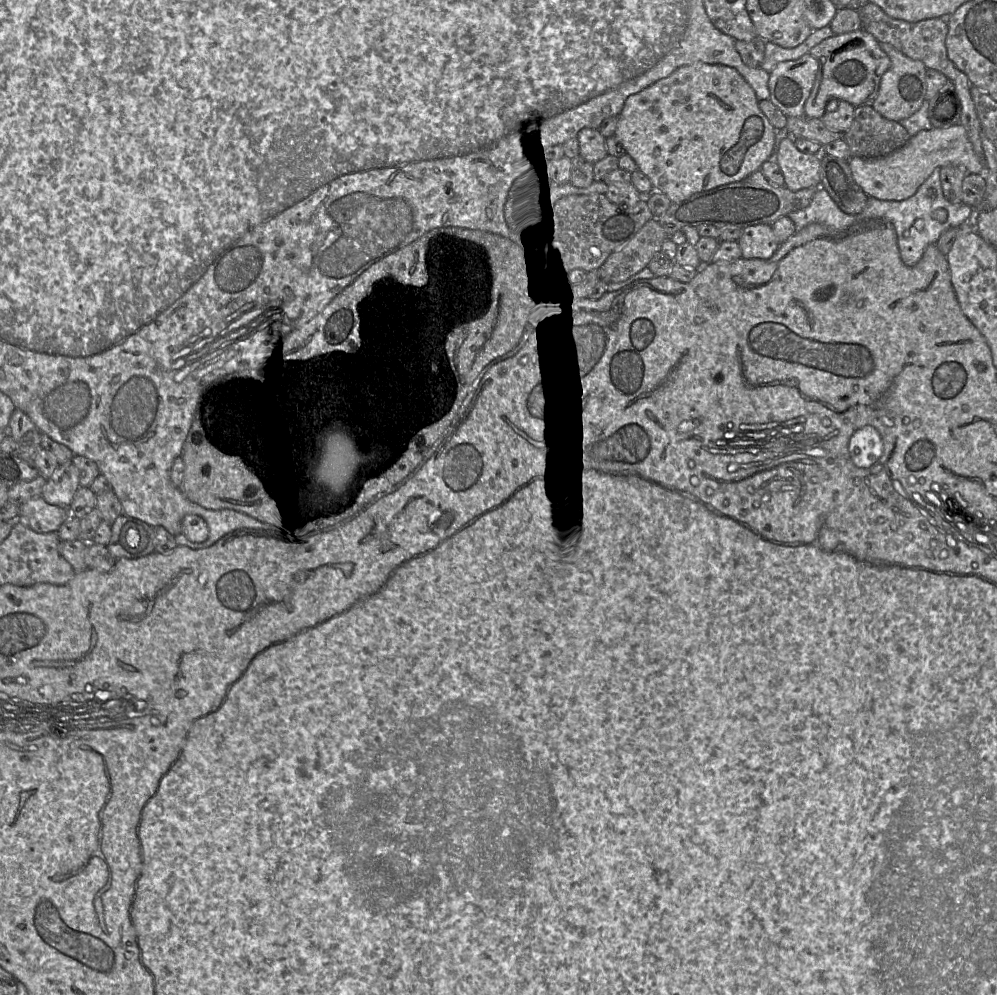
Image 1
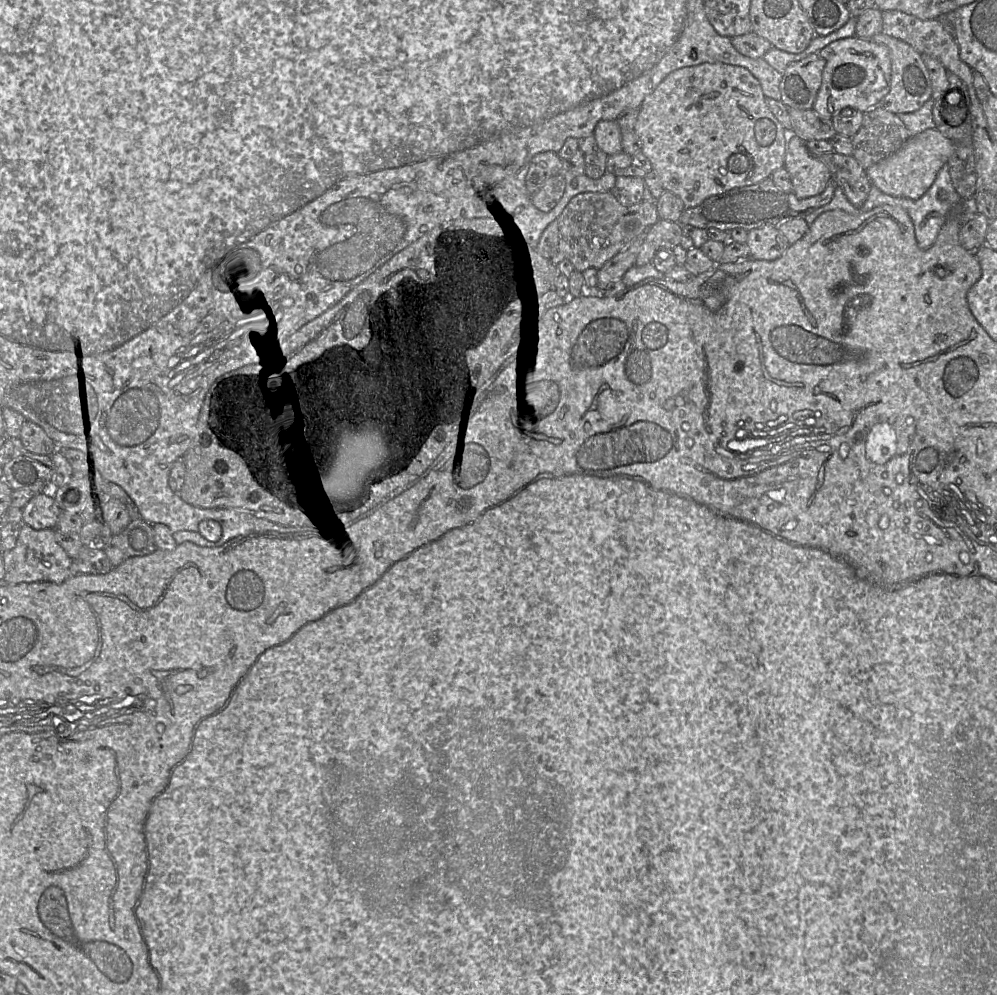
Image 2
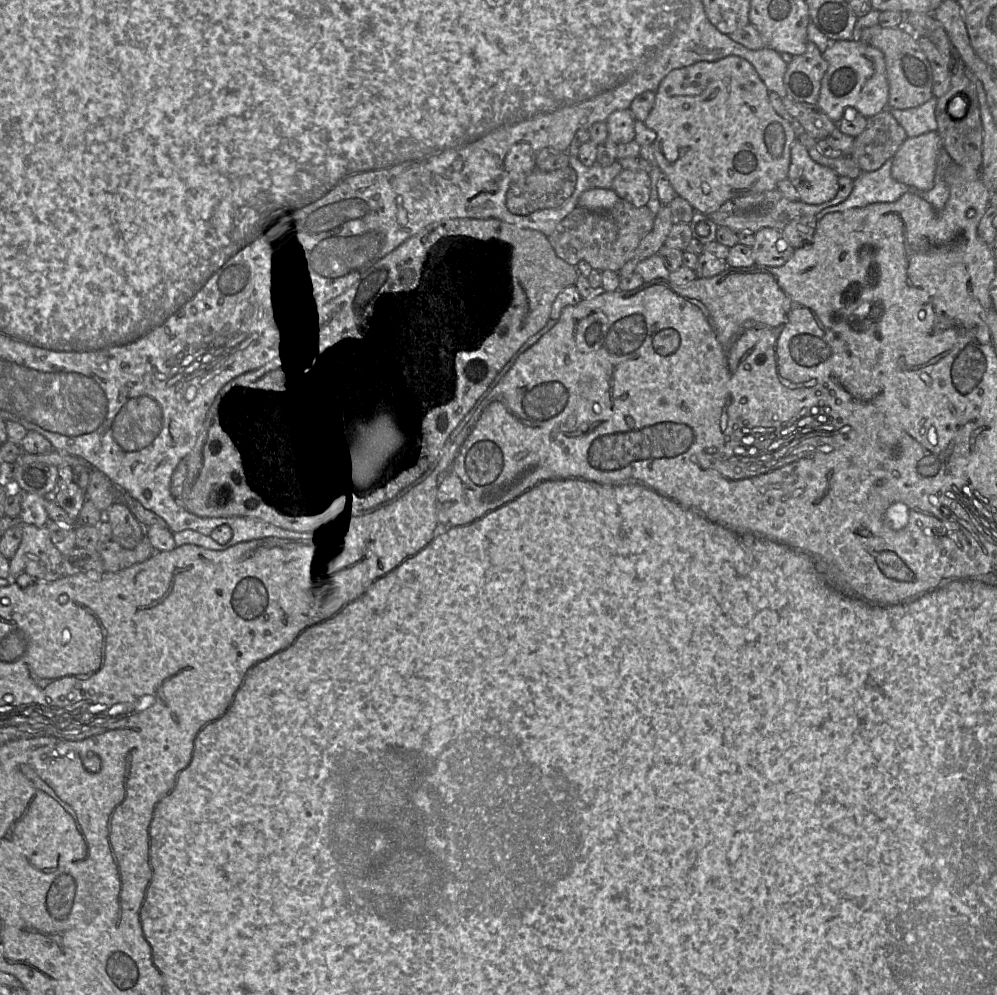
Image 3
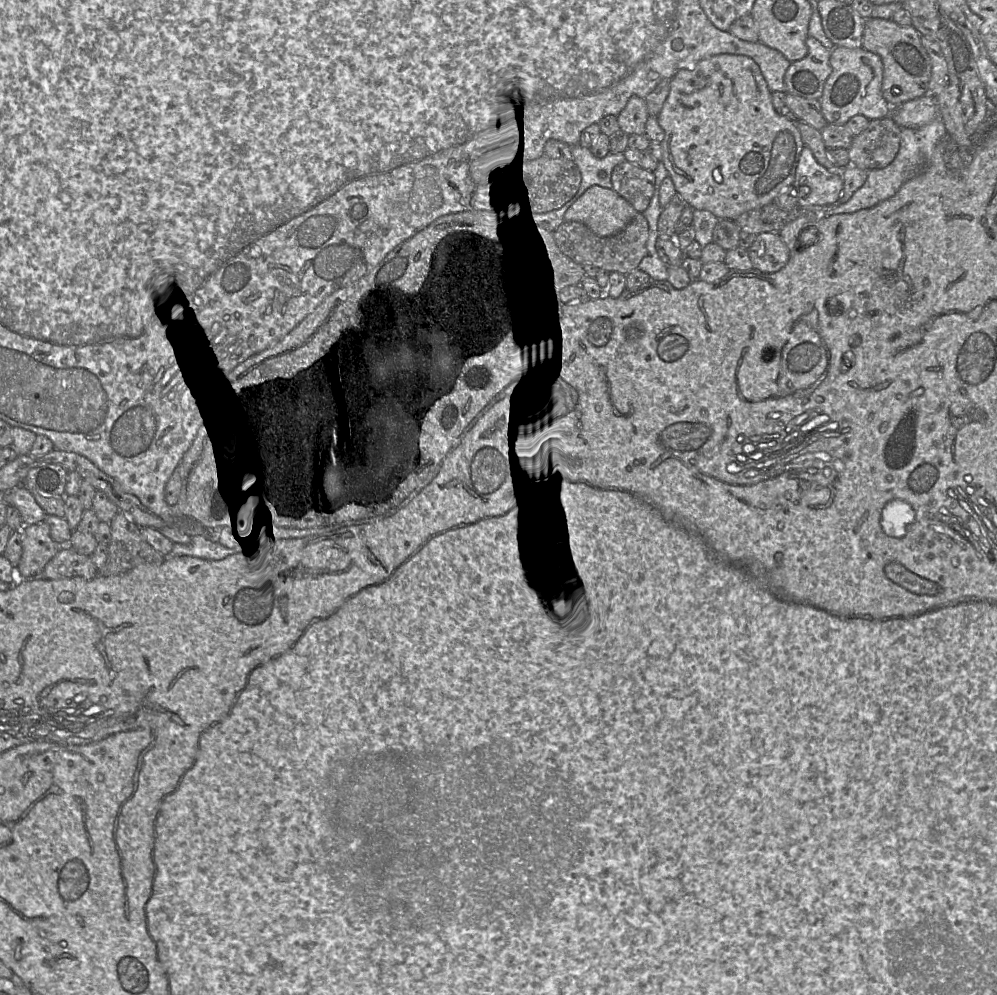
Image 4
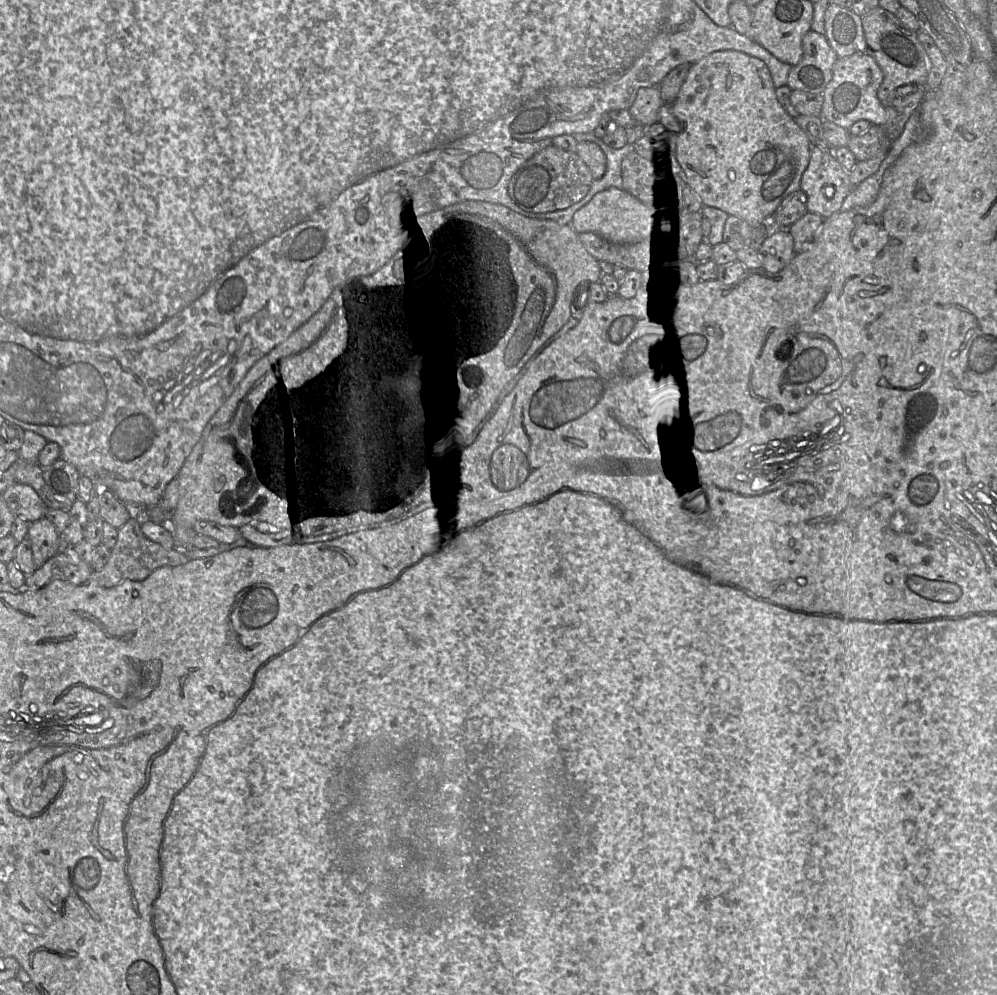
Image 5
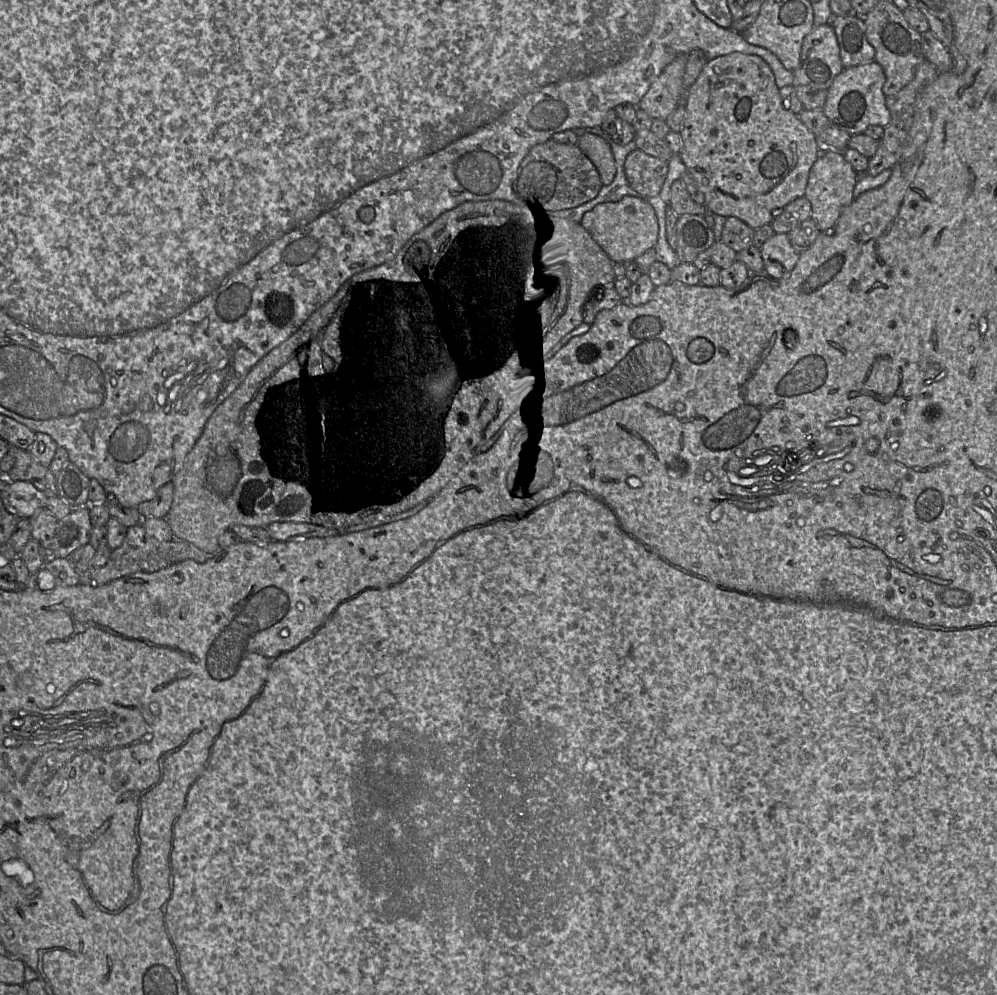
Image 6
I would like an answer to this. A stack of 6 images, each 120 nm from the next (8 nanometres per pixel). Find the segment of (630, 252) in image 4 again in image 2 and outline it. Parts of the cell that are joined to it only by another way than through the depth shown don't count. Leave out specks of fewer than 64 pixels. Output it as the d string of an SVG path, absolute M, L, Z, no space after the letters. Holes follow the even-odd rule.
M611 191L582 193L572 198L562 214L545 229L537 242L537 251L556 265L569 260L580 273L590 268L599 270L659 220L656 201L624 206Z

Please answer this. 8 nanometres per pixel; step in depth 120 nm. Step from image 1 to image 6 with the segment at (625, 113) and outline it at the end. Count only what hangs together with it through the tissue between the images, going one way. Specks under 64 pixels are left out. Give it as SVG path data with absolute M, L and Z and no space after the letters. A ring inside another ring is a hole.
M733 52L708 60L696 81L687 89L684 107L685 119L683 127L679 132L681 136L679 156L686 167L686 171L692 176L698 188L703 192L705 197L704 205L709 212L724 217L736 217L756 230L765 224L771 224L777 212L792 200L804 196L809 171L816 161L818 150L822 145L819 138L801 122L797 114L783 106L774 74L761 57Z

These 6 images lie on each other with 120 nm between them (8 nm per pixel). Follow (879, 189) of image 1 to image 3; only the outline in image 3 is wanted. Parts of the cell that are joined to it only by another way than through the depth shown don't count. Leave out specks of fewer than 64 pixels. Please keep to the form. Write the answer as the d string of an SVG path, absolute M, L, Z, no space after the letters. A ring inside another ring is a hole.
M937 131L907 137L893 156L892 177L914 189L929 190L934 184L937 156L942 147Z

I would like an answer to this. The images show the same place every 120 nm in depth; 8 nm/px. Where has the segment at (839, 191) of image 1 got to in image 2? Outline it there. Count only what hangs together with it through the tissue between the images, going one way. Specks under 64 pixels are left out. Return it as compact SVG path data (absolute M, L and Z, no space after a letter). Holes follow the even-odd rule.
M831 152L814 156L826 165L831 181L842 188L854 206L861 206L865 202L872 183L866 170L852 155Z

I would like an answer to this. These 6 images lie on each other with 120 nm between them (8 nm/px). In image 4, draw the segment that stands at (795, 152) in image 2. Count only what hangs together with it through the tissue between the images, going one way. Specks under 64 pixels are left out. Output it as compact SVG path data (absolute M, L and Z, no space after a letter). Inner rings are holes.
M804 146L796 168L793 183L798 194L799 206L829 205L837 202L843 189L841 172L831 171L818 163L811 149Z

